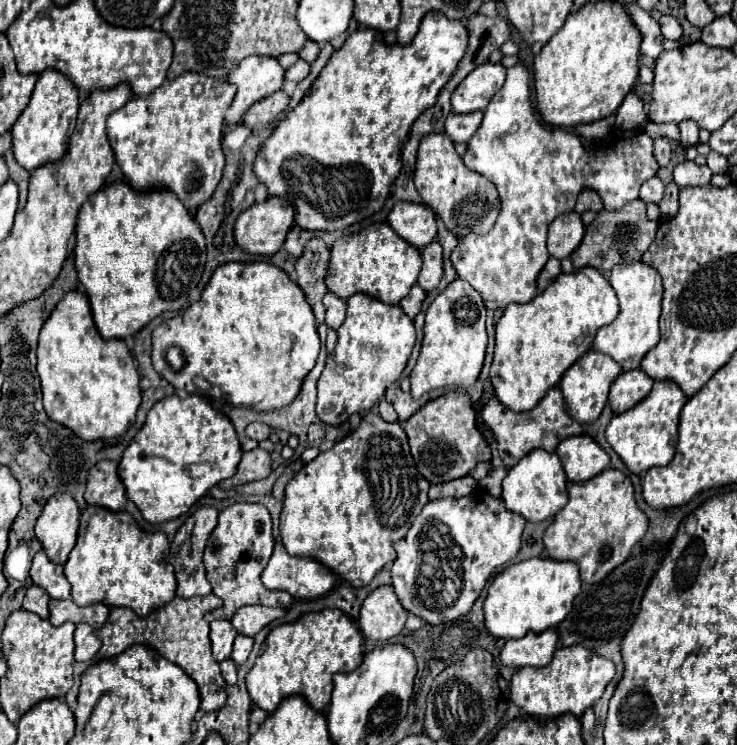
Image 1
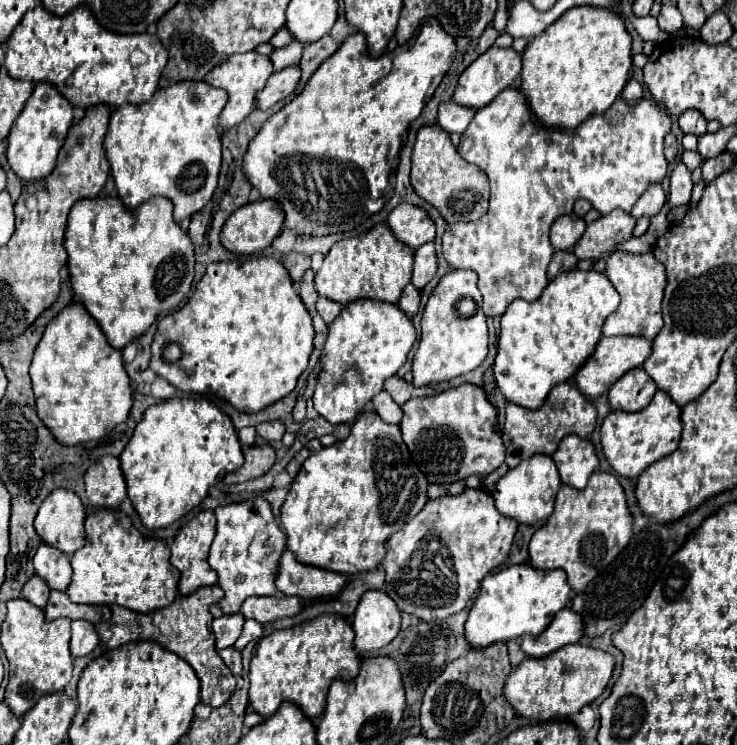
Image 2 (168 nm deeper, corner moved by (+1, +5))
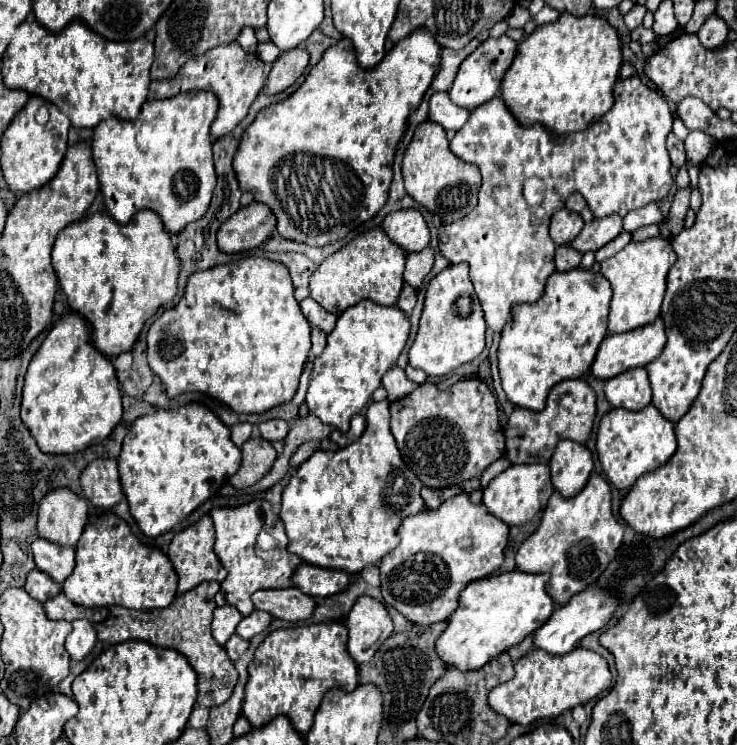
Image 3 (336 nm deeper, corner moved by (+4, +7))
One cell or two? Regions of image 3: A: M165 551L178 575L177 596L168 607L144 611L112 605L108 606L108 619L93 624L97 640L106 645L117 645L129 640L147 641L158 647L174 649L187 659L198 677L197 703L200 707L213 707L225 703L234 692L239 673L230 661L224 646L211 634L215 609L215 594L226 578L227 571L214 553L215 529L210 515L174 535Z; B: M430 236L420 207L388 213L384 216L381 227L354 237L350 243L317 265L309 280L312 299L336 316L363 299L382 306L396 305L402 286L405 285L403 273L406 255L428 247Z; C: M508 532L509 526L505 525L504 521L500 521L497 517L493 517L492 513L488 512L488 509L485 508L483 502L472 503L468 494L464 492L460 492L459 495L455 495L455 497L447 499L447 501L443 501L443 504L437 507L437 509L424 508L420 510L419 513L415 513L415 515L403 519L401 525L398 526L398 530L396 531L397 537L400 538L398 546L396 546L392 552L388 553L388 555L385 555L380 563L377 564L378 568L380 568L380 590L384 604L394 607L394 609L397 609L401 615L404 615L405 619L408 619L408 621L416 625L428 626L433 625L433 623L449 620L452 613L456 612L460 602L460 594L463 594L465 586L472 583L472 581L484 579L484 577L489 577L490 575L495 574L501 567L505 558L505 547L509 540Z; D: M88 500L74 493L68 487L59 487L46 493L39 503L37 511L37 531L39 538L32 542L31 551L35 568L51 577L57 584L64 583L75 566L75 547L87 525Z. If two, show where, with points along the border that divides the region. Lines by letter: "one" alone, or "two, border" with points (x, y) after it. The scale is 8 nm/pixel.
A: two, border (220, 583), (217, 580), (204, 580), (186, 592), (177, 594)
B: two, border (380, 228), (393, 240), (406, 253)
C: one
D: two, border (39, 538), (45, 538), (74, 548)

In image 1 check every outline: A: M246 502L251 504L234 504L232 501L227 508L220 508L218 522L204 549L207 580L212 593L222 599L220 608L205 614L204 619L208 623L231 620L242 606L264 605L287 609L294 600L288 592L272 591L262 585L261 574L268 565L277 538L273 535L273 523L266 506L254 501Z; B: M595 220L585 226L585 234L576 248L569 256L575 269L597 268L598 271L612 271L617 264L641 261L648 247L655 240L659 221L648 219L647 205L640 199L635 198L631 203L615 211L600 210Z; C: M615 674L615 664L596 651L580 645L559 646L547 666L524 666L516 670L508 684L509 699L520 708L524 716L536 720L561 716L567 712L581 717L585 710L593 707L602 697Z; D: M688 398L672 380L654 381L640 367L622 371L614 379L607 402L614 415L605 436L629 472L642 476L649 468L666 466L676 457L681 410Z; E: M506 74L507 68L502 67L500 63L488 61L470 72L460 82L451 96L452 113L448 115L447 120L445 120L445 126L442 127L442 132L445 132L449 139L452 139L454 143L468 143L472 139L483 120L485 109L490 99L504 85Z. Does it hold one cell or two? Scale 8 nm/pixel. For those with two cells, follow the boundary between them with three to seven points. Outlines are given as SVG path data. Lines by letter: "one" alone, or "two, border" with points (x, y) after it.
A: one
B: one
C: one
D: two, border (655, 381), (651, 385), (650, 391), (634, 406), (626, 411), (614, 414)
E: two, border (484, 111), (477, 110), (469, 113), (452, 112)

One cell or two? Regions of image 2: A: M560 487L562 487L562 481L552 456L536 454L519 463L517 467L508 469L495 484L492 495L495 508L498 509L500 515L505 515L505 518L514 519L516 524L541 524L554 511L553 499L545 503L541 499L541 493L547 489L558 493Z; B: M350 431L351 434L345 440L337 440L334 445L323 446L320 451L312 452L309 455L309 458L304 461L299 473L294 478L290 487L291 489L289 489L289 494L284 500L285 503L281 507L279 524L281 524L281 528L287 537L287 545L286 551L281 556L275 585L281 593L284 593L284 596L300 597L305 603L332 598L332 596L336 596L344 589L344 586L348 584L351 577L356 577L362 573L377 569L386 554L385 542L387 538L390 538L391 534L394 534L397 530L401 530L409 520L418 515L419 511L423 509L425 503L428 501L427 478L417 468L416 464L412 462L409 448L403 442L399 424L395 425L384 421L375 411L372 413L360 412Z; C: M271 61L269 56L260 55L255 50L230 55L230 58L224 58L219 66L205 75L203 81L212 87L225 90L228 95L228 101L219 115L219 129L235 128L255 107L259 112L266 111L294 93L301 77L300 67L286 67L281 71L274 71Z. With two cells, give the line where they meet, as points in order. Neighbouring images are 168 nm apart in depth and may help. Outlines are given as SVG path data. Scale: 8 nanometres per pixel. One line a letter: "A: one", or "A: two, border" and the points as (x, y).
A: one
B: two, border (286, 550), (300, 562), (332, 570), (349, 578)
C: two, border (274, 71), (255, 94), (255, 106)

